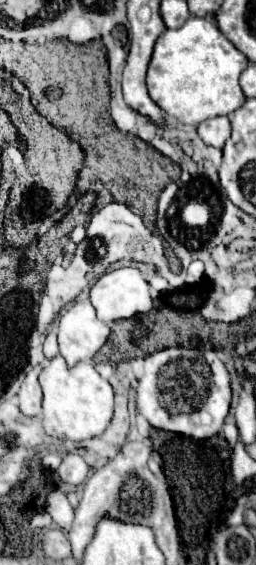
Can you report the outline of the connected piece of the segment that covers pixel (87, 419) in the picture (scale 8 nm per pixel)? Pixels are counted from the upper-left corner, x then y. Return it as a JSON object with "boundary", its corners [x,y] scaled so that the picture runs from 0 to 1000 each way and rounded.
{"boundary":[[[211,630],[156,658],[148,673],[172,694],[164,743],[188,772],[320,782],[391,772],[414,761],[422,747],[438,743],[445,697],[438,683],[375,658],[359,644],[313,641],[297,648],[266,648],[242,630]]]}

